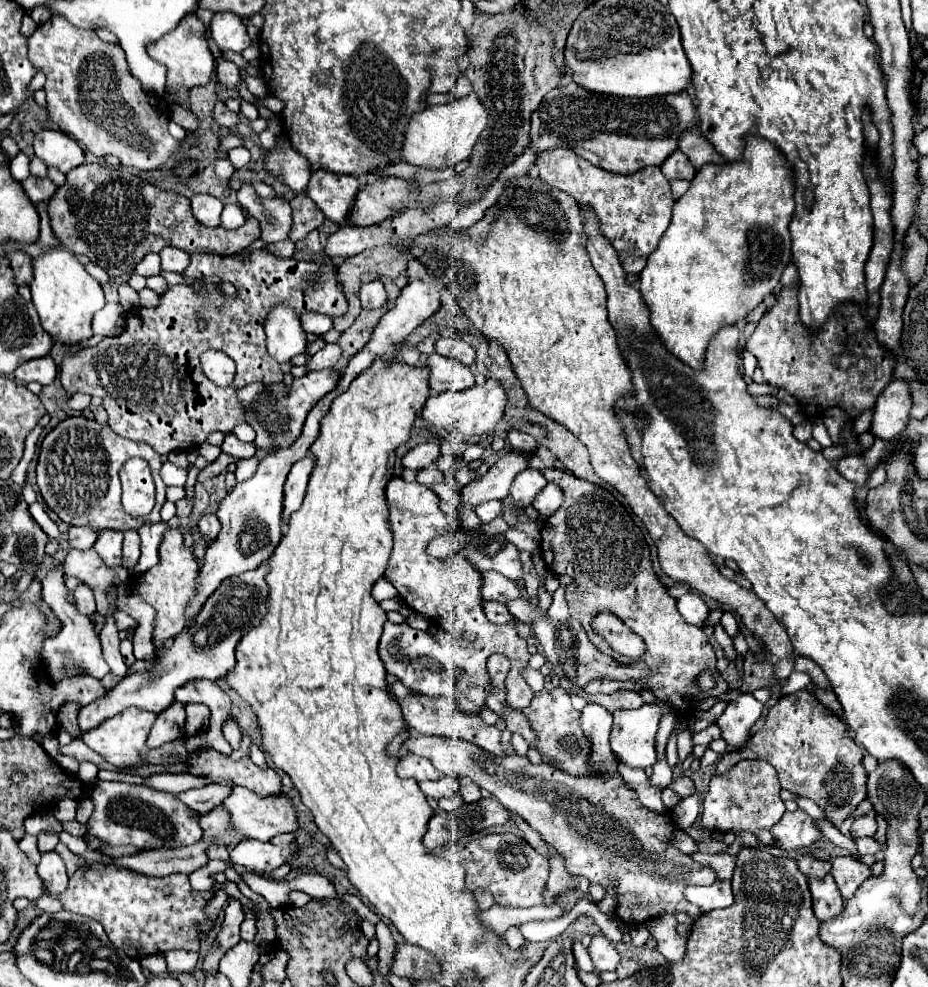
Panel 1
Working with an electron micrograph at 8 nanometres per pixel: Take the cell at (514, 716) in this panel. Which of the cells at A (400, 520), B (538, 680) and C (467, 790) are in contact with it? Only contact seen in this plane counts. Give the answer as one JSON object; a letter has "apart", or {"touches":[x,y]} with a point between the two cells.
{"A":{"touches":[515,708]},"B":"apart","C":"apart"}

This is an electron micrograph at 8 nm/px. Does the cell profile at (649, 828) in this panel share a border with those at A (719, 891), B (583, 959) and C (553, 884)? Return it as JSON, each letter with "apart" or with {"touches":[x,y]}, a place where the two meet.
{"A":{"touches":[690,901]},"B":"apart","C":{"touches":[564,864]}}

